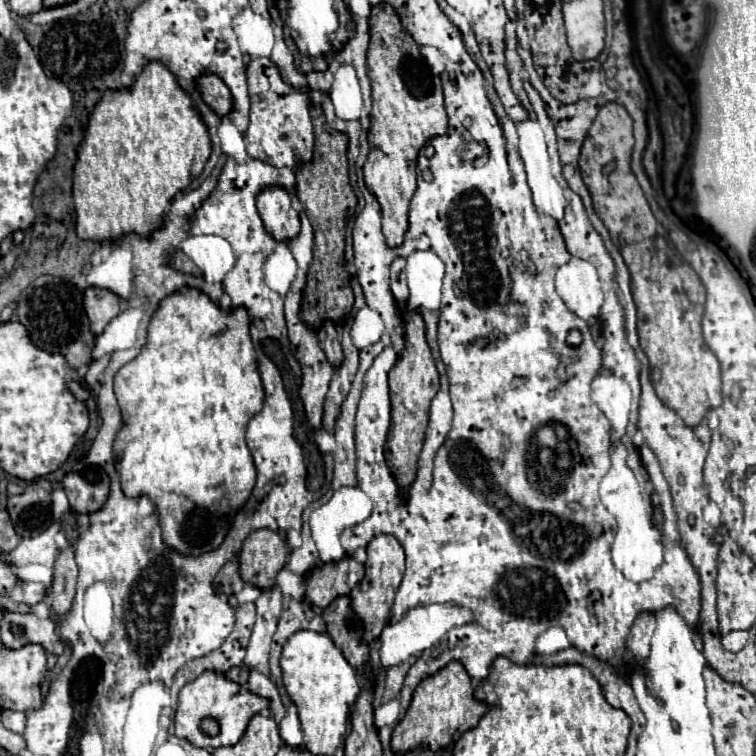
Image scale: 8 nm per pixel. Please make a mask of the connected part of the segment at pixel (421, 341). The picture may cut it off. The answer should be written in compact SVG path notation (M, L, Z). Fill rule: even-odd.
M418 312L406 318L406 348L404 348L404 354L398 358L396 366L390 370L388 382L390 402L392 402L392 424L390 424L384 455L388 468L394 474L394 480L398 482L400 498L408 498L410 484L416 478L416 462L418 462L418 454L424 442L424 432L428 426L430 402L440 388L438 370L434 366L430 348L426 344L424 322Z

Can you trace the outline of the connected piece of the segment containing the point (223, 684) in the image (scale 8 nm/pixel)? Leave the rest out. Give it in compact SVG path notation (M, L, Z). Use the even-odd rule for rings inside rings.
M204 672L202 676L198 676L196 680L188 682L182 690L180 690L180 698L178 698L178 710L176 710L176 730L174 734L182 740L188 740L192 746L198 748L220 748L220 746L234 746L242 734L246 732L246 726L250 722L250 718L254 714L258 714L260 710L268 708L268 700L252 694L246 686L240 686L236 682L226 680L222 674L216 672ZM204 718L214 718L218 722L220 732L216 736L208 736L202 732L200 722Z

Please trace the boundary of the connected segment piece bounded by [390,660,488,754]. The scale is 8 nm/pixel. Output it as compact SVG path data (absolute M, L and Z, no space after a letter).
M454 660L446 668L442 668L438 674L434 674L418 684L406 716L400 720L400 724L392 732L392 742L390 742L392 750L398 754L412 752L420 746L430 746L430 750L434 750L434 752L446 750L466 730L474 728L486 710L488 710L488 706L474 698L472 680L466 674L464 666Z

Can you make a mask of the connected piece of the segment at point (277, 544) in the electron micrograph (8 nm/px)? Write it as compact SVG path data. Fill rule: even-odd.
M254 530L240 548L238 564L246 584L260 590L270 590L276 574L284 568L288 558L286 538L272 530Z

